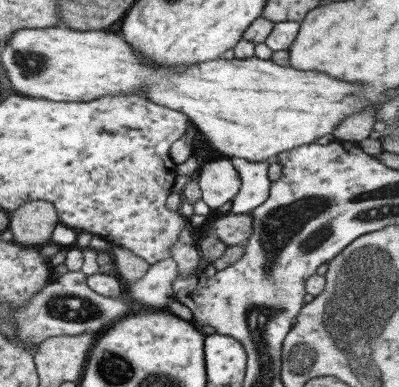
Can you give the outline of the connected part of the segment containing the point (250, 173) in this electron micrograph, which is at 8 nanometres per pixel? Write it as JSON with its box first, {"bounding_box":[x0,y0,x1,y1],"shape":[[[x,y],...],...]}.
{"bounding_box":[230,158,271,214],"shape":[[[230,158],[230,163],[238,172],[240,187],[231,199],[230,214],[248,214],[258,207],[269,194],[271,182],[266,178],[268,160],[251,162],[242,158]]]}

